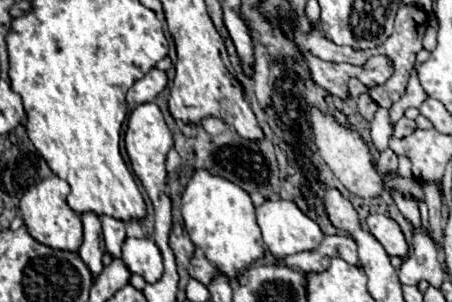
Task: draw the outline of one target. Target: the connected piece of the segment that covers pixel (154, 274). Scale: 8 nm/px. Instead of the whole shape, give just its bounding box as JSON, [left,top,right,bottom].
[123,238,163,282]

